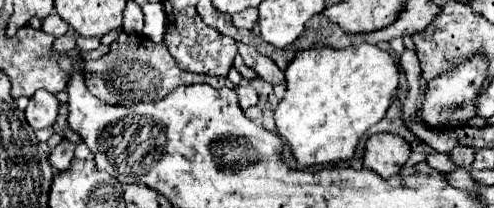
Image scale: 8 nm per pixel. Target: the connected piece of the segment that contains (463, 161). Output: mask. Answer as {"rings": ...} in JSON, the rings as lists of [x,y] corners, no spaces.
{"rings":[[[457,147],[453,149],[453,153],[449,155],[459,167],[465,167],[465,169],[471,169],[471,163],[473,163],[473,157],[475,157],[475,151],[469,149],[469,147]]]}

